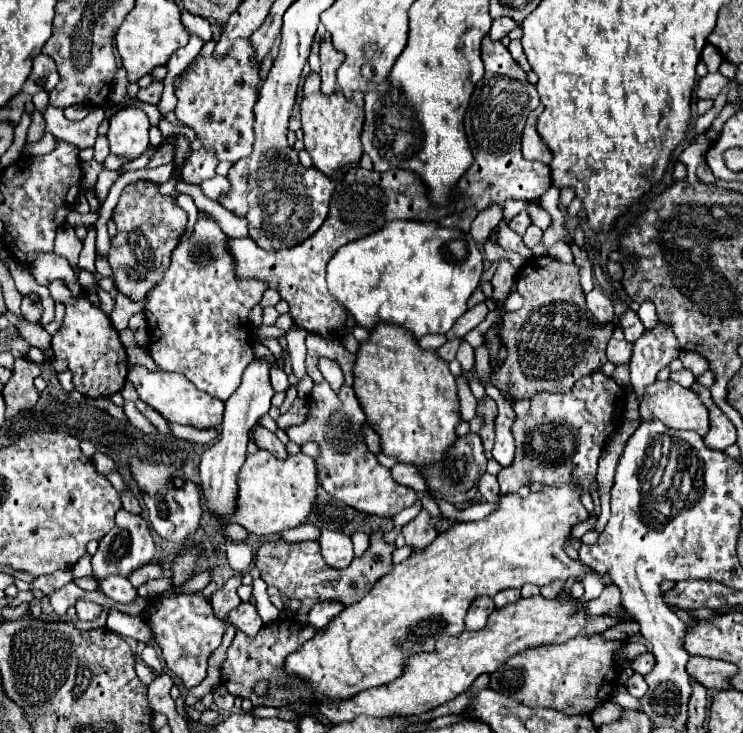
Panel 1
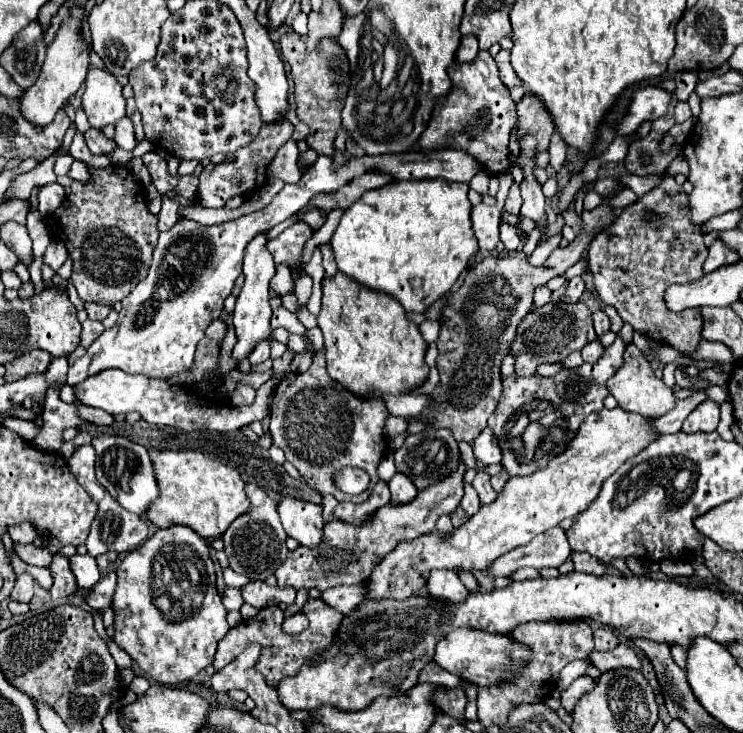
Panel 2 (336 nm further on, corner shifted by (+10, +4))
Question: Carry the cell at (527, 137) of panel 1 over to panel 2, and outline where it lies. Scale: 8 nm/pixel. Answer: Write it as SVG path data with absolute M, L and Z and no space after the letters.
M526 92L524 98L516 104L516 110L518 110L518 138L522 134L530 134L538 142L538 154L546 152L550 136L554 134L554 122L546 112L544 104L532 92Z

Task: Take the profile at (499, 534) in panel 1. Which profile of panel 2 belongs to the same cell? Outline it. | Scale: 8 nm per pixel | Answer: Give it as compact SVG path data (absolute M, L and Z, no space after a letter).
M614 408L614 410L602 410L600 414L592 414L588 416L576 438L570 442L568 450L562 452L558 458L550 460L546 468L530 474L530 476L512 476L504 490L498 494L496 502L492 502L490 506L480 506L480 510L470 516L462 526L454 528L448 536L440 536L440 534L424 534L418 536L410 542L400 542L378 566L374 566L370 578L366 580L366 596L364 602L374 602L374 600L384 600L384 598L394 598L394 600L406 600L412 596L426 596L430 594L426 590L426 574L430 574L430 570L478 570L478 572L486 572L492 562L496 558L500 558L502 554L528 544L534 536L546 532L548 528L558 526L564 518L574 518L576 514L580 514L582 510L586 510L586 506L590 506L590 502L598 496L602 482L606 478L610 478L628 458L636 456L640 450L644 450L652 440L656 438L656 434L650 430L646 418L638 416L638 414L630 414L624 412L622 408Z

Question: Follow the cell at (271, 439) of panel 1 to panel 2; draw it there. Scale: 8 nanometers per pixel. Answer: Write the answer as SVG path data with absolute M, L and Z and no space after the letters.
M248 484L246 494L252 502L250 510L242 514L242 518L236 518L234 524L224 532L224 552L228 556L230 568L238 574L244 574L252 580L266 580L268 576L286 562L288 548L286 548L286 532L282 530L282 522L278 518L278 506L276 502L266 494L264 488L258 484Z

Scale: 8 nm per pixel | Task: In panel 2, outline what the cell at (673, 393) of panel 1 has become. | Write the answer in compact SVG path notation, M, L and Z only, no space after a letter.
M630 344L626 348L626 360L624 360L624 366L606 382L610 394L616 398L618 406L626 412L636 412L644 418L658 418L666 412L670 412L674 408L674 402L676 402L676 396L674 396L674 390L668 388L660 378L654 376L654 370L650 366L650 362L646 360L646 356L634 346Z

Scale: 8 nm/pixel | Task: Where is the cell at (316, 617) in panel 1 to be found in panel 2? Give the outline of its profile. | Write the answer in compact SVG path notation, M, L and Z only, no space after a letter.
M360 584L360 586L336 586L336 588L322 592L322 600L328 602L338 612L350 614L350 610L354 610L362 602L364 594L366 594L364 584Z

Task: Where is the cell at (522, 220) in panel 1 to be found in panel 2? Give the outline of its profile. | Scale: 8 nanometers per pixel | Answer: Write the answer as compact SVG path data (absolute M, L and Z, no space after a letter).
M512 184L510 192L508 192L508 198L506 198L506 212L510 214L518 214L520 212L520 206L522 206L522 198L520 198L520 188L518 184Z

